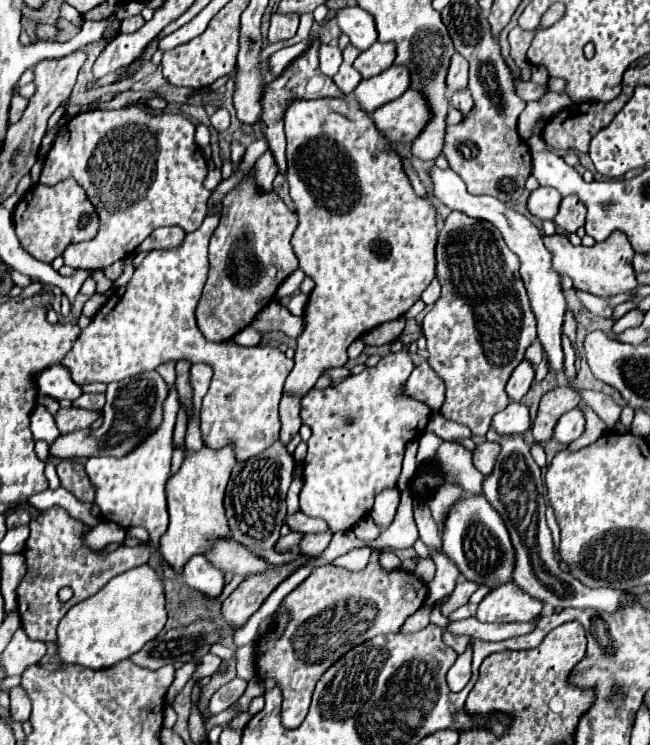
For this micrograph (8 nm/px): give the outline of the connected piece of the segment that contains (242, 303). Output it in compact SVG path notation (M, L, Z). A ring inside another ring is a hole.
M242 179L222 205L220 225L210 239L208 281L196 307L198 329L214 343L228 341L250 325L256 313L272 301L280 283L298 269L290 245L298 219L276 193L260 193L254 179Z

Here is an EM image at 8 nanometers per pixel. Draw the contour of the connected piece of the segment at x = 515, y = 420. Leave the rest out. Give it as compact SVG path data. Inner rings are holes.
M510 403L506 409L494 415L492 427L498 435L510 435L510 433L522 433L530 427L528 407L522 403Z

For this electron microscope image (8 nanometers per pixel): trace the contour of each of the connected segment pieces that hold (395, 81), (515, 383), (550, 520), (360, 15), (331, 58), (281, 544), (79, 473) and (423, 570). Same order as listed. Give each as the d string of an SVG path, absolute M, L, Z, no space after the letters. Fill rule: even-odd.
M392 65L380 75L360 81L360 85L354 89L354 97L360 103L360 107L368 115L372 115L384 103L398 99L408 87L410 87L410 71L406 71L406 67Z
M524 359L524 361L512 371L512 377L510 377L508 385L506 385L508 397L510 397L512 401L520 401L520 399L528 393L532 381L534 381L534 367Z
M550 506L547 507L545 515L546 515L547 524L552 533L554 548L556 551L558 551L560 545L560 529L556 521L553 509Z
M342 7L336 11L336 21L342 33L350 37L350 43L358 51L366 51L366 47L372 47L376 43L378 33L374 31L374 19L366 15L360 7Z
M332 45L320 47L320 71L328 77L334 77L338 73L338 67L342 63L342 51Z
M290 532L288 535L280 537L275 544L275 551L286 552L297 548L302 537L303 534L300 532Z
M66 459L56 465L56 471L58 471L62 487L68 489L78 501L84 501L84 503L94 501L94 487L84 471L84 465L80 465L78 461Z
M418 558L414 574L429 583L434 578L436 566L431 559Z

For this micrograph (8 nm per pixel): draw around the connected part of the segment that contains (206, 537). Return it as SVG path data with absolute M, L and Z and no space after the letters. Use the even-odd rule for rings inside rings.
M202 445L198 451L186 451L182 467L170 475L166 483L170 527L166 535L162 535L162 555L172 567L182 567L190 555L204 553L210 539L230 535L222 501L234 465L236 449L232 445L224 445L220 449Z

